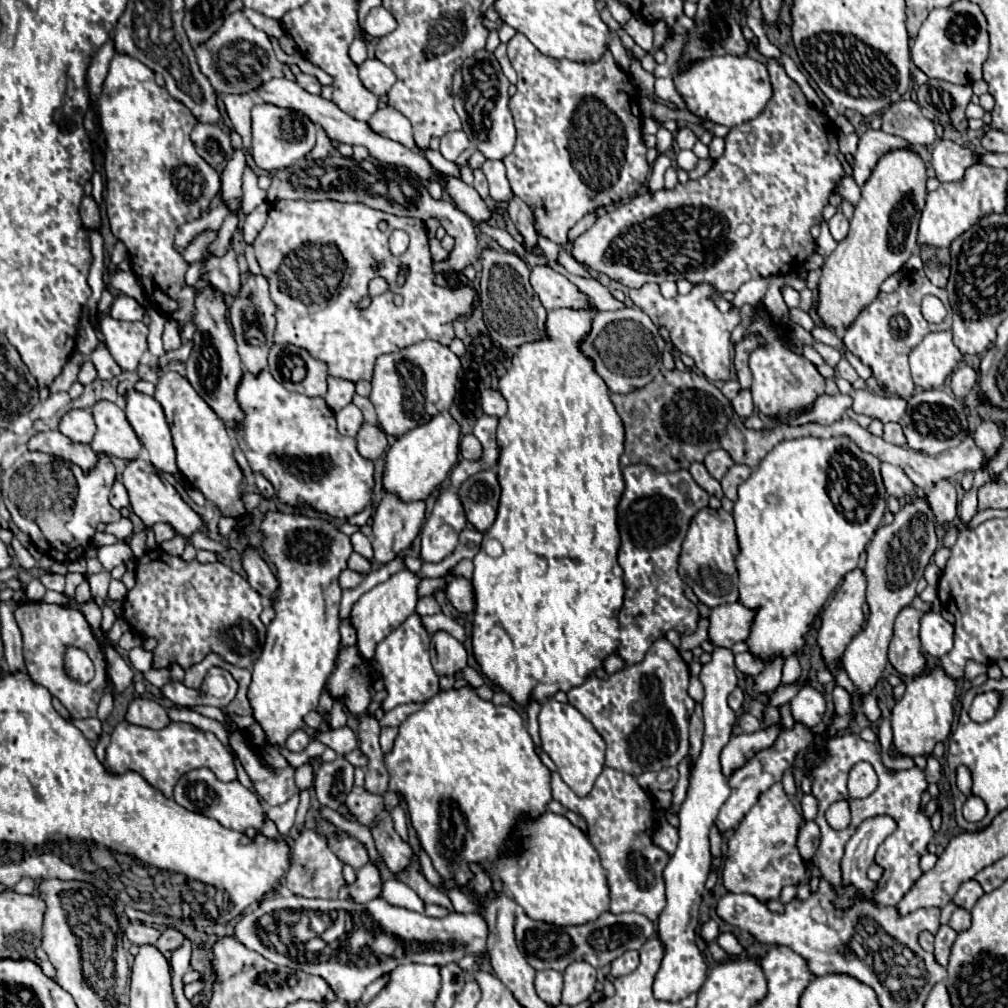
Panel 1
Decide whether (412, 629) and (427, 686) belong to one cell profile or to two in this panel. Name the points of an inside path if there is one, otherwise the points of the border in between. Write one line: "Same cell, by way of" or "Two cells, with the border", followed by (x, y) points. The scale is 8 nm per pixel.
Same cell, by way of (407, 660)

